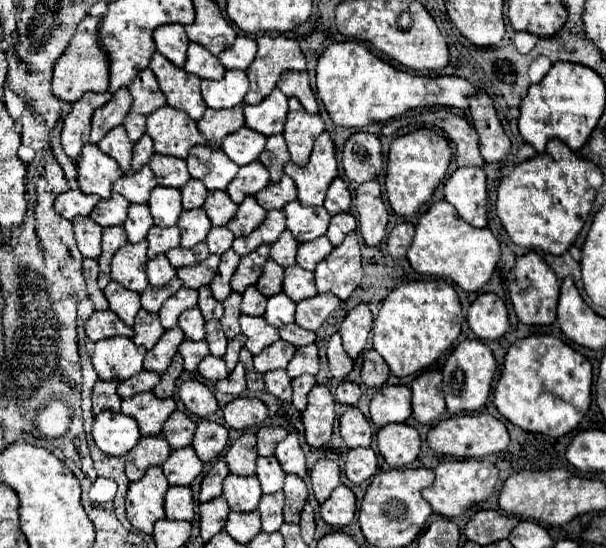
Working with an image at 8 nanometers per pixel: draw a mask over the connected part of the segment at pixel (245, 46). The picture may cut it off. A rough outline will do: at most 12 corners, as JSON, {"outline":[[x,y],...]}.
{"outline":[[239,35],[219,55],[225,69],[245,71],[257,53],[255,39]]}

